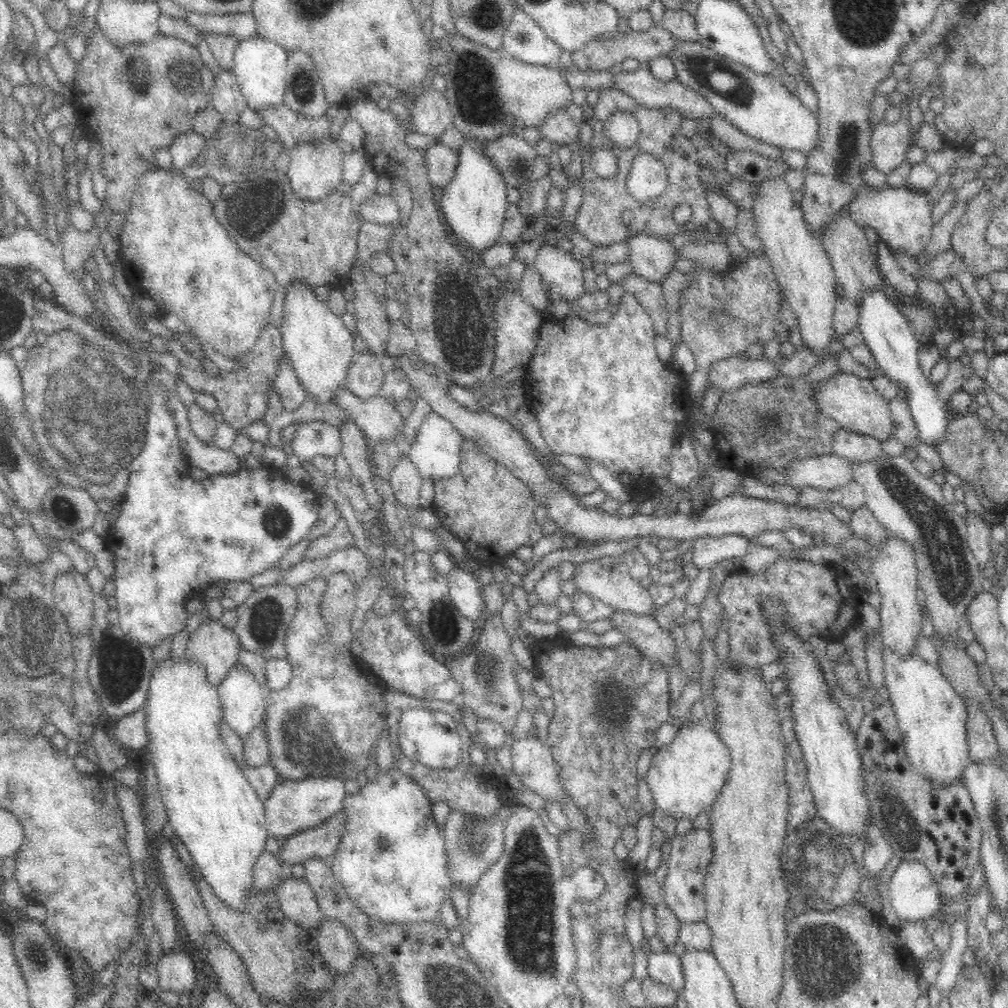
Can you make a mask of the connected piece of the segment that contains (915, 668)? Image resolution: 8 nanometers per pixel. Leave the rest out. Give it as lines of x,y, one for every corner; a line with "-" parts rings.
886,645
881,647
883,686
890,696
898,730
906,747
907,759
922,776
935,780
935,784
956,780
963,774
966,764
970,762
967,738
967,710
950,683
942,677
938,665
926,662
916,652
898,654

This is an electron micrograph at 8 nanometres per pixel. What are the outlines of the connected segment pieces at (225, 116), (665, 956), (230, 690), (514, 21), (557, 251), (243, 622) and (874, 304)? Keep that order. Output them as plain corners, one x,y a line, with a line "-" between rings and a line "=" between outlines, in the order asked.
232,71
222,72
215,78
213,100
210,104
218,111
220,122
238,126
240,115
248,106
=
648,953
648,977
663,986
672,989
676,997
683,996
684,969
682,962
674,953
=
236,662
217,685
224,722
243,740
265,718
266,692
252,671
=
516,9
508,21
502,47
510,56
531,65
561,66
561,46
550,40
543,29
522,10
=
542,246
536,252
534,269
541,277
550,306
558,301
576,302
585,293
581,262
559,246
=
276,583
274,585
266,585
265,587
259,588
253,591
250,596
246,599
244,604
241,604
237,608
237,617
233,631
237,634
240,641
240,648
246,649
247,651
254,652
262,655
264,659
282,659
287,660
288,653
285,647
286,633
290,628
292,619
297,611
297,592
295,588
288,587
288,585
282,585
=
866,288
862,296
858,296
858,326
862,335
862,342
870,349
872,358
880,371
885,373
888,379
905,386
909,398
909,412
916,424
918,439
927,445
940,443
945,438
950,416
938,401
936,387
931,380
922,375
918,363
918,341
908,321
900,313
897,304
886,295
885,289
876,290

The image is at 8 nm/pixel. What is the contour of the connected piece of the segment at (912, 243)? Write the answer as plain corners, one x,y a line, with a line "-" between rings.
866,185
856,188
852,196
848,211
862,230
872,228
878,233
879,240
885,242
893,251
899,250
911,257
924,250
926,242
930,241
933,221
930,219
931,205
924,193
914,193
906,187
886,187
881,191
874,191

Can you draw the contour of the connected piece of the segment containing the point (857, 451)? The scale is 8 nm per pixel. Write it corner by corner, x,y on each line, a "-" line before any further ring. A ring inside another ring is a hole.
839,429
834,436
831,454
850,463
869,462
883,457
880,441
843,429

